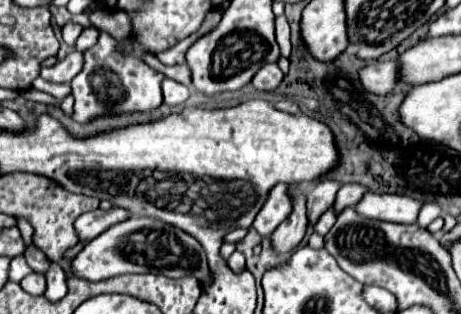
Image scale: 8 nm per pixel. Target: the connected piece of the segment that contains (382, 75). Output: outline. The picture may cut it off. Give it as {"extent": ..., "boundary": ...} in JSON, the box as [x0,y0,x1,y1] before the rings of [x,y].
{"extent":[359,60,397,94],"boundary":[[[397,60],[375,62],[359,70],[359,80],[369,94],[385,94],[397,86]]]}

